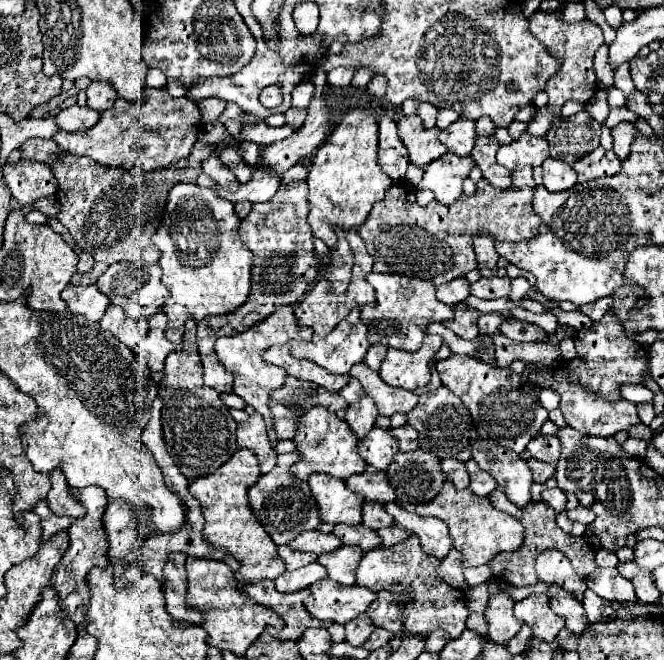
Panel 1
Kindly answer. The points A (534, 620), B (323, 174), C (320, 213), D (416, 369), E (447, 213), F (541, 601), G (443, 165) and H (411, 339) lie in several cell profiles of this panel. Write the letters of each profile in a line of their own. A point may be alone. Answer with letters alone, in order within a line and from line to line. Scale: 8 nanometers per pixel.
A F
B C
D
E
G
H

